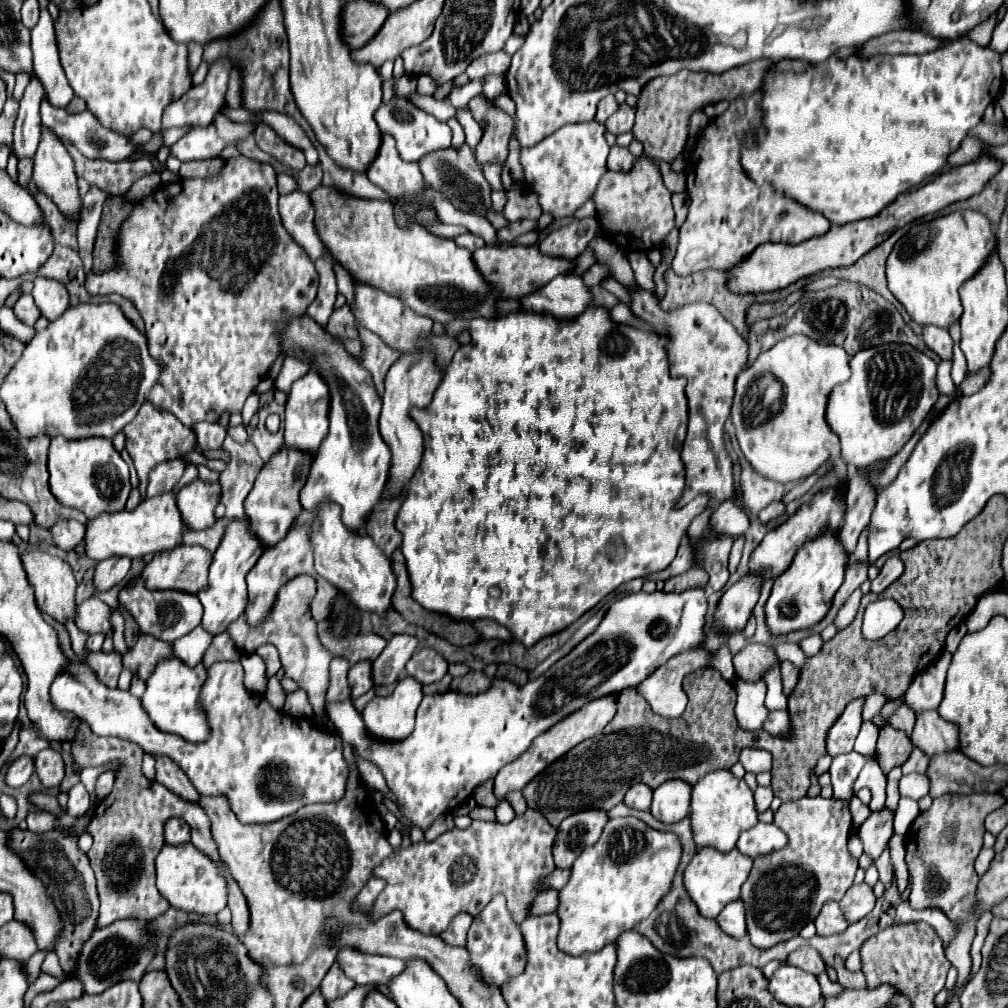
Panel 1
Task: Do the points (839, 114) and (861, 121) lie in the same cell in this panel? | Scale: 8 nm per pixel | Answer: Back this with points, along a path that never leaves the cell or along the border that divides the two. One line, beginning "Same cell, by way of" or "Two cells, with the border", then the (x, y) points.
Same cell, by way of (850, 117)

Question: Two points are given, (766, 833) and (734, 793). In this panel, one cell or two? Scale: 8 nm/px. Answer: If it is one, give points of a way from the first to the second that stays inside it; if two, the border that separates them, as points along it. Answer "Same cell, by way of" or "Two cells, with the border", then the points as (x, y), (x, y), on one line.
Two cells, with the border (735, 848), (735, 844), (736, 841), (739, 839), (739, 836), (744, 831), (753, 828), (753, 826), (759, 822)

